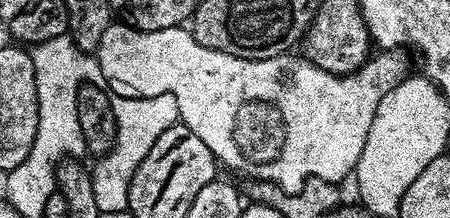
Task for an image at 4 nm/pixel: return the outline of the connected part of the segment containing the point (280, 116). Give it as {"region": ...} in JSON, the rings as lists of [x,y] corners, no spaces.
{"region":[[[123,23],[121,27],[122,48],[116,49],[111,54],[110,64],[103,63],[100,68],[101,79],[106,79],[106,82],[104,82],[105,87],[114,96],[123,96],[133,100],[156,98],[156,94],[172,94],[172,98],[176,98],[179,121],[186,124],[188,130],[192,130],[192,134],[196,134],[196,138],[200,138],[200,142],[204,142],[204,146],[208,146],[208,150],[212,150],[215,161],[221,167],[223,164],[224,167],[231,168],[234,172],[239,172],[240,175],[246,176],[245,179],[247,181],[261,180],[262,182],[272,182],[276,186],[280,186],[285,192],[298,192],[300,186],[304,186],[304,182],[308,182],[312,178],[320,178],[337,185],[345,176],[349,177],[358,165],[358,159],[364,150],[364,142],[368,138],[368,130],[372,130],[372,118],[376,118],[376,106],[380,106],[380,98],[384,98],[384,94],[388,94],[388,90],[392,90],[401,80],[405,80],[411,71],[409,60],[411,57],[402,50],[375,51],[367,59],[366,63],[358,67],[357,72],[351,72],[348,76],[334,76],[328,70],[320,70],[320,66],[316,66],[311,60],[305,59],[301,55],[298,55],[298,57],[294,56],[295,54],[283,54],[272,58],[264,58],[263,60],[249,60],[239,56],[228,56],[223,52],[212,50],[208,46],[200,46],[200,42],[189,27],[158,28],[158,26],[151,26],[147,32],[128,23]]]}

